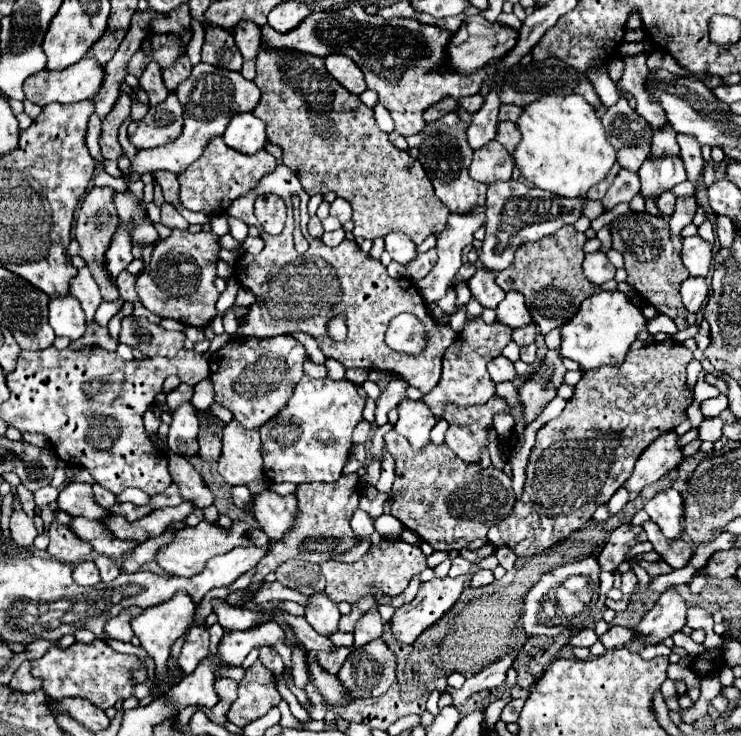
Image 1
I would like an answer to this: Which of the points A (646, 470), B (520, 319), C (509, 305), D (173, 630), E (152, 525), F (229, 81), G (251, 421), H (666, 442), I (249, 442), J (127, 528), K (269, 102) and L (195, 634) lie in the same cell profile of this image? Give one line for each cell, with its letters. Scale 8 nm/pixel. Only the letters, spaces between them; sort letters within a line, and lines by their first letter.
A H
B C
D
E J
F
G
I
K
L

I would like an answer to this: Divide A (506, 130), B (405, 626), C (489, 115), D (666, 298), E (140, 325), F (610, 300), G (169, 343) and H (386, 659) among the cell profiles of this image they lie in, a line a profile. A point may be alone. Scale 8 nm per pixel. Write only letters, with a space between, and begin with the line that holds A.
A
B
C
D
E G
F
H

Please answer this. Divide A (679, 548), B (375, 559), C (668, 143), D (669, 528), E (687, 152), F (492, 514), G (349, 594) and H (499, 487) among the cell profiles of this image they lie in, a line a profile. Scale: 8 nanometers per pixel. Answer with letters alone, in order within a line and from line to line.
A
B G
C
D
E
F H

